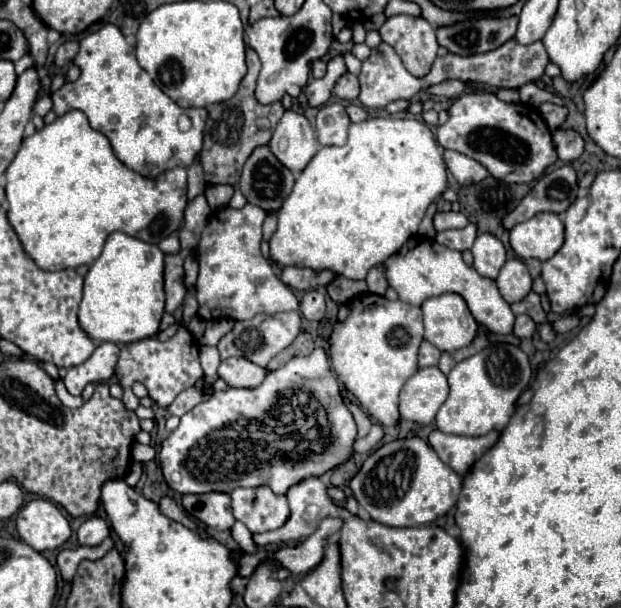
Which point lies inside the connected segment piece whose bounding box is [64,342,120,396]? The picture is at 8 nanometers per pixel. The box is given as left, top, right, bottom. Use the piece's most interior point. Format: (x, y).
(100, 366)

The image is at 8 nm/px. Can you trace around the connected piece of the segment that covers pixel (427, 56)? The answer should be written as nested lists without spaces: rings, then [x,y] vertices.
[[[390,16],[378,32],[382,36],[382,42],[390,44],[396,50],[410,74],[428,74],[438,52],[438,42],[434,28],[422,16]]]

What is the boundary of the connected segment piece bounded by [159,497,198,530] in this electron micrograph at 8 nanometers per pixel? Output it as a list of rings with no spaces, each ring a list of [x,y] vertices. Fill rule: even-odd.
[[[164,497],[159,502],[160,511],[168,518],[172,520],[176,520],[177,522],[182,522],[184,526],[188,526],[188,528],[192,528],[192,530],[198,530],[196,528],[196,524],[190,520],[190,518],[186,518],[186,513],[183,508],[179,507],[176,502],[170,497]]]

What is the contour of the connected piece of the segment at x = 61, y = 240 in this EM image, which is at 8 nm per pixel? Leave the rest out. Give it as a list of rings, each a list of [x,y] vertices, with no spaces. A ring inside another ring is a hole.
[[[70,110],[66,112],[64,116],[56,118],[52,124],[46,124],[42,130],[38,130],[34,136],[30,138],[24,138],[22,140],[22,146],[20,150],[16,152],[14,160],[10,162],[8,170],[6,170],[6,206],[8,206],[8,222],[10,226],[14,228],[14,232],[18,234],[20,242],[22,242],[22,248],[24,252],[28,254],[30,260],[34,260],[42,270],[64,270],[64,268],[76,268],[76,266],[82,266],[82,264],[92,264],[100,252],[102,252],[102,246],[104,246],[104,240],[108,238],[108,234],[112,232],[126,232],[134,238],[140,238],[142,242],[148,242],[148,244],[158,244],[162,238],[166,238],[168,234],[172,234],[174,230],[178,230],[182,226],[182,220],[184,220],[184,208],[186,208],[186,168],[172,168],[164,174],[160,174],[156,180],[146,180],[142,178],[138,172],[134,170],[128,170],[112,152],[112,146],[108,142],[108,138],[98,132],[98,130],[92,130],[90,124],[88,124],[88,118],[84,118],[84,112],[80,110]]]

